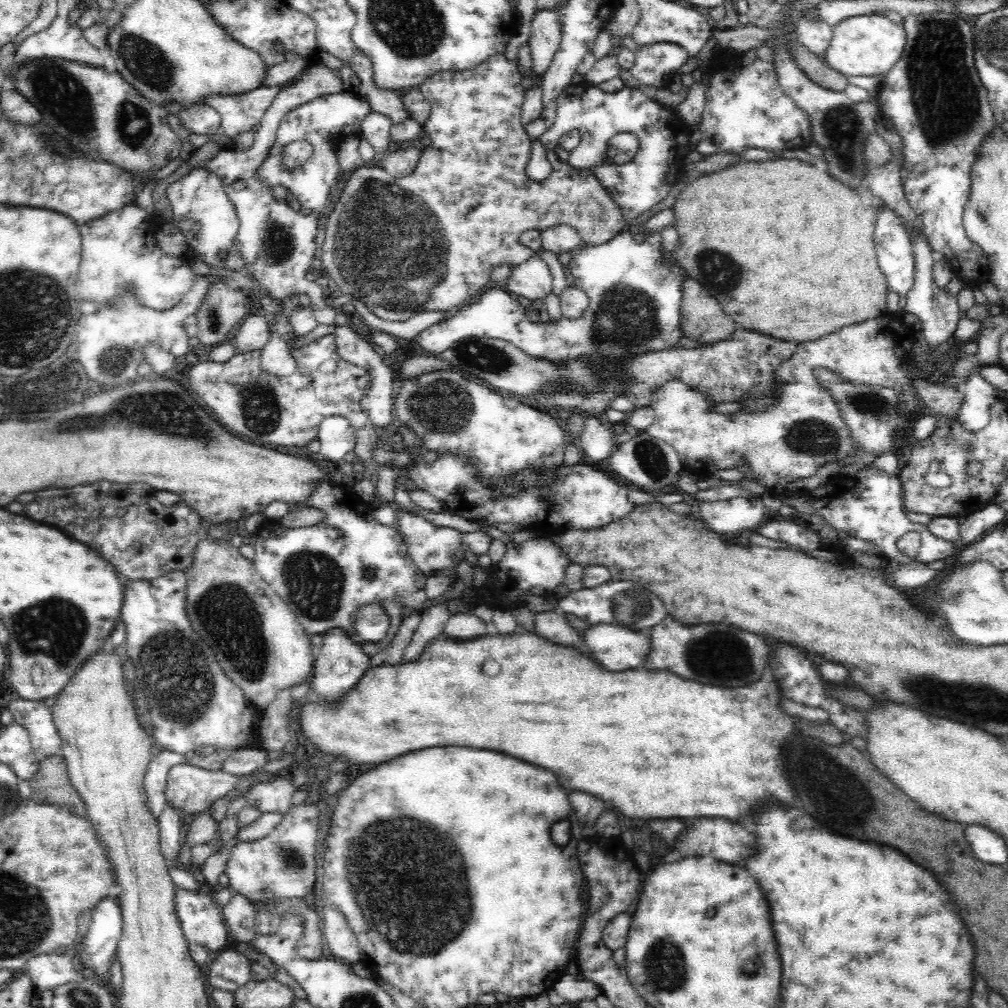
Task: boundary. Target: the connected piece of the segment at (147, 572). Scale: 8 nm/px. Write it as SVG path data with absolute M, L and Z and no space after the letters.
M107 481L73 488L50 488L36 492L38 498L34 500L34 504L24 506L22 514L40 524L44 522L43 525L56 528L70 539L88 547L111 564L115 574L123 580L152 580L170 571L188 569L194 557L196 542L207 538L206 531L210 525L202 523L200 517L182 503L174 507L162 506L156 501L156 492L143 483L124 486Z

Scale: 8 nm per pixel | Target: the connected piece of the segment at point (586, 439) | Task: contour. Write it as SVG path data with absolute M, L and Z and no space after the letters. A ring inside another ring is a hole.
M588 414L577 442L590 460L608 460L616 449L614 436L614 432L606 429L595 415Z

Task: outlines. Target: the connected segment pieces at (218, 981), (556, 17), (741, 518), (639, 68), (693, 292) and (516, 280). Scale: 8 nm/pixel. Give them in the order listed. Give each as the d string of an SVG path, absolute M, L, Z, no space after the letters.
M222 950L210 968L208 978L212 988L236 992L250 979L251 962L238 951Z
M564 2L537 11L531 22L531 36L528 40L534 59L532 76L539 79L550 67L554 55L561 46L563 23L561 11L567 6Z
M738 496L723 502L701 503L700 515L707 528L723 538L752 533L764 524L765 506L760 497Z
M673 43L640 46L634 55L635 64L630 72L640 83L641 90L646 86L667 86L673 81L674 73L688 60L686 51Z
M689 278L682 282L679 313L681 334L700 343L725 339L736 327L734 319L722 309L720 299Z
M532 253L522 264L513 267L507 278L508 295L522 296L528 300L543 300L551 294L552 275L540 253Z

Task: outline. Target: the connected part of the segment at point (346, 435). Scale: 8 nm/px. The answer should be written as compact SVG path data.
M329 416L319 424L317 440L321 444L322 458L344 460L344 454L354 449L354 429L347 418Z

